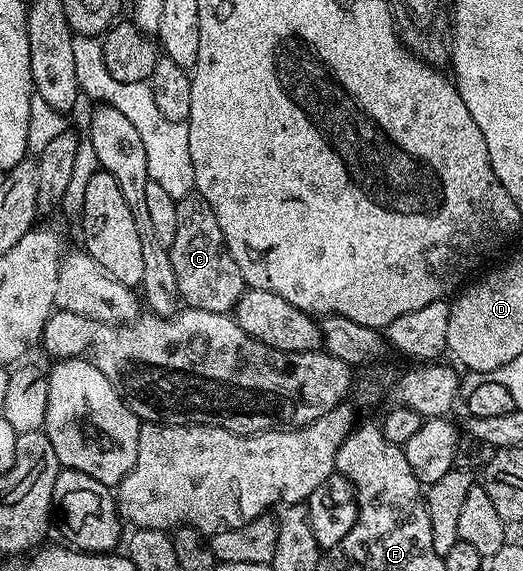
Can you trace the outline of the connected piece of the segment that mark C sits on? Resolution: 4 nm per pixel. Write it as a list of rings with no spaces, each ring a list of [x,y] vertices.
[[[197,194],[185,196],[178,201],[176,210],[176,238],[170,247],[172,270],[176,270],[178,295],[191,308],[233,313],[238,299],[248,285],[240,274],[240,266],[232,262],[228,254],[224,234],[220,234],[220,222],[208,202]]]

